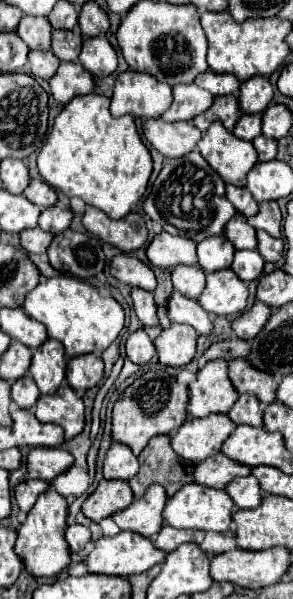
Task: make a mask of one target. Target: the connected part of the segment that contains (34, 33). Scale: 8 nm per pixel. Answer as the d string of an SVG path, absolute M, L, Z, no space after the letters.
M23 16L17 34L25 40L25 44L31 50L47 50L51 48L51 34L53 28L47 18L35 18L35 16Z

